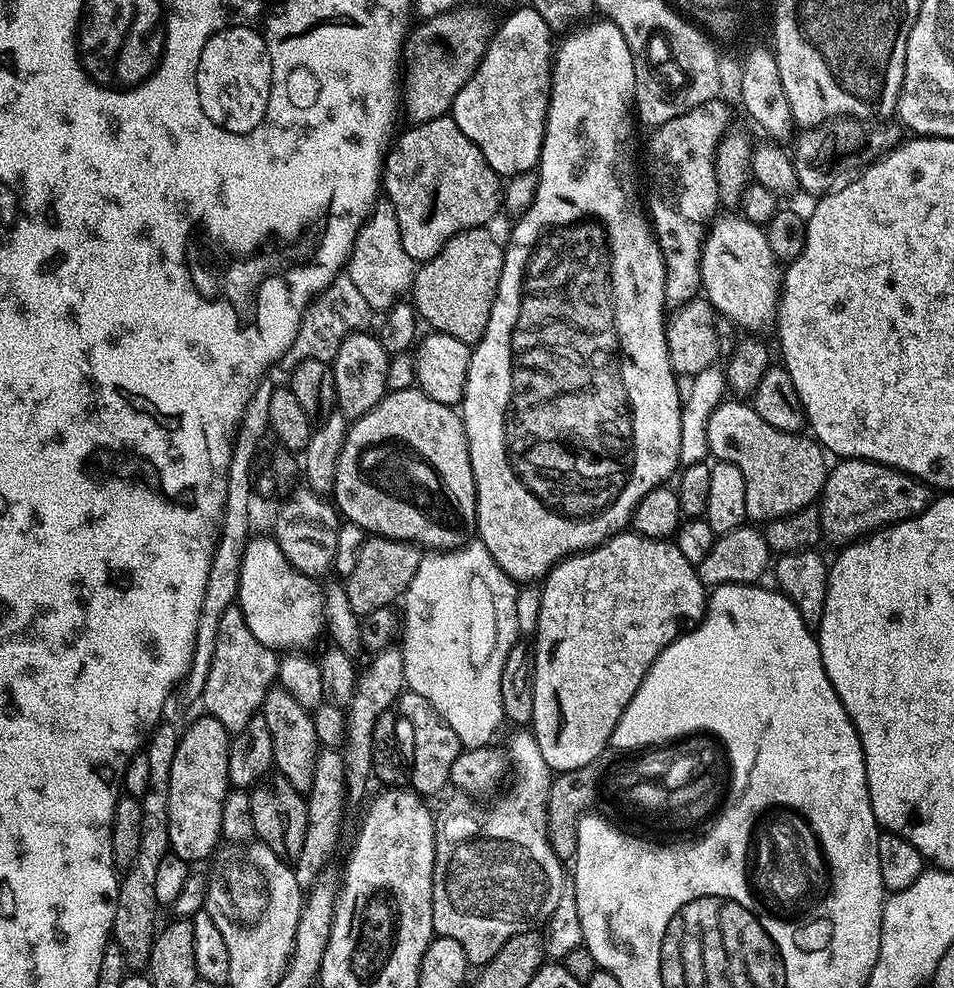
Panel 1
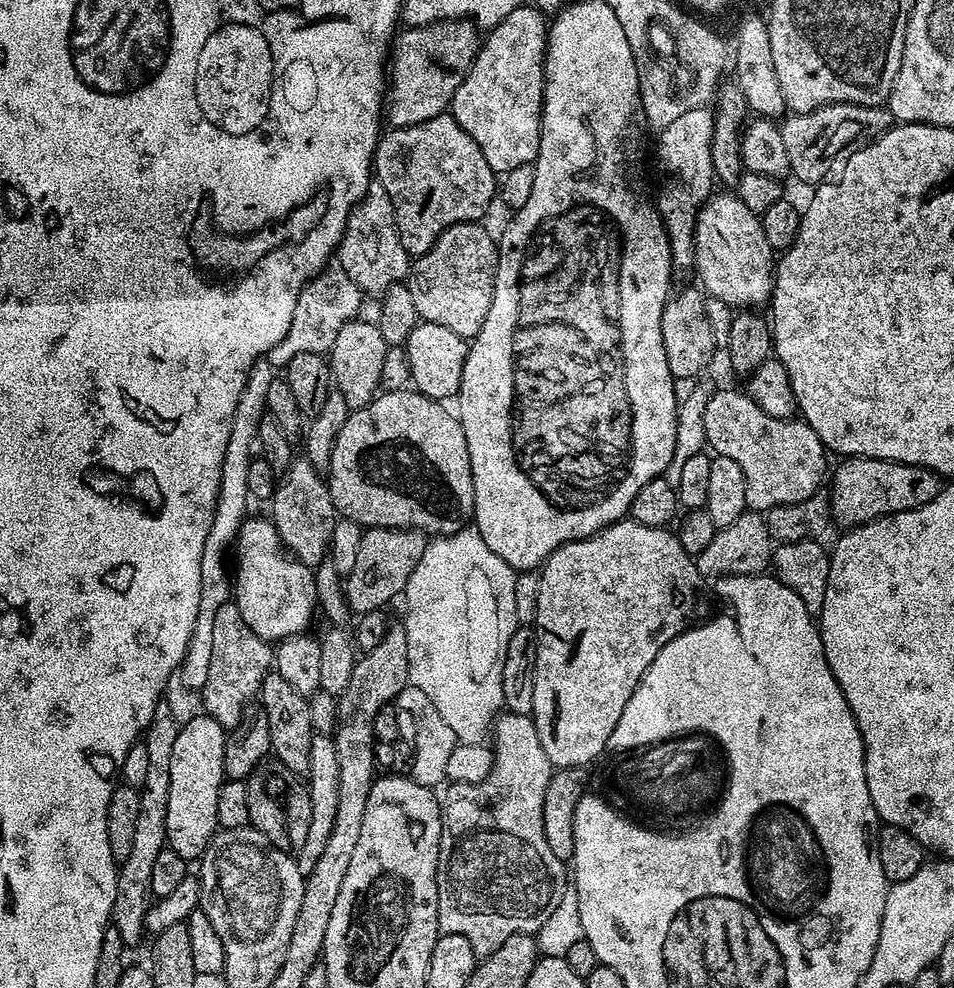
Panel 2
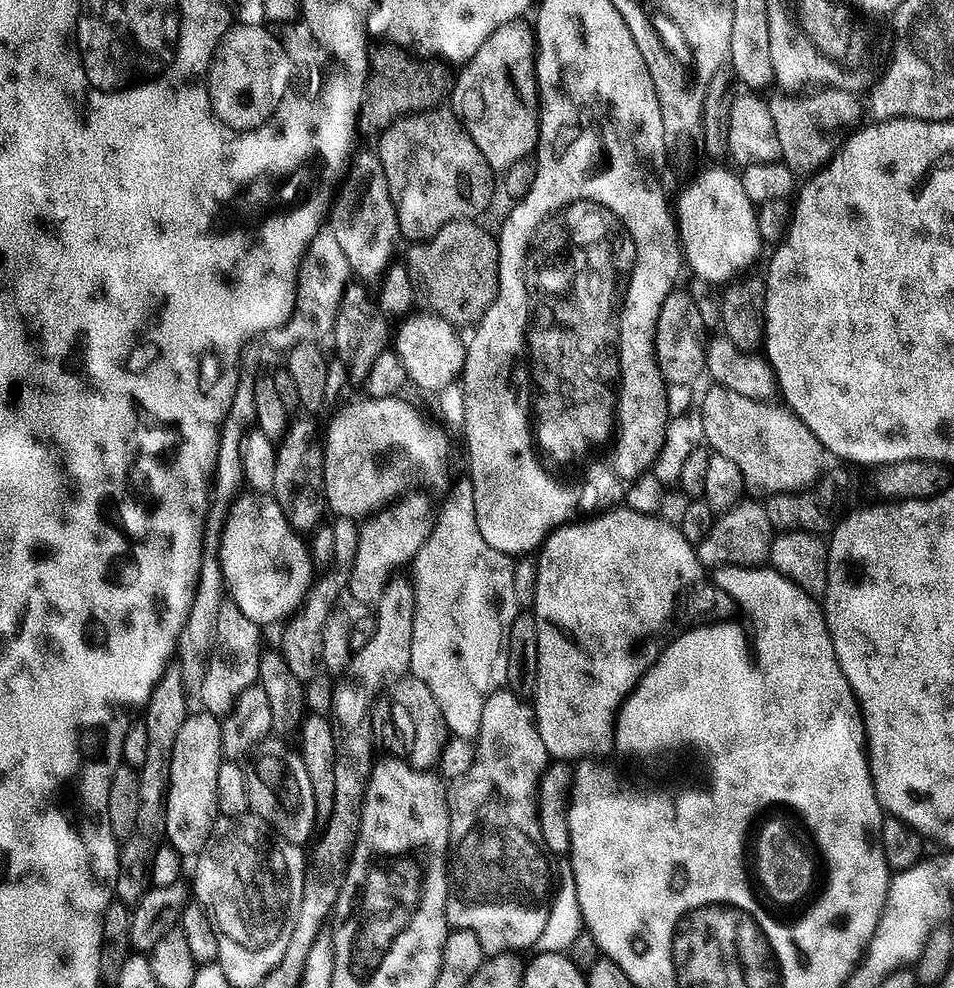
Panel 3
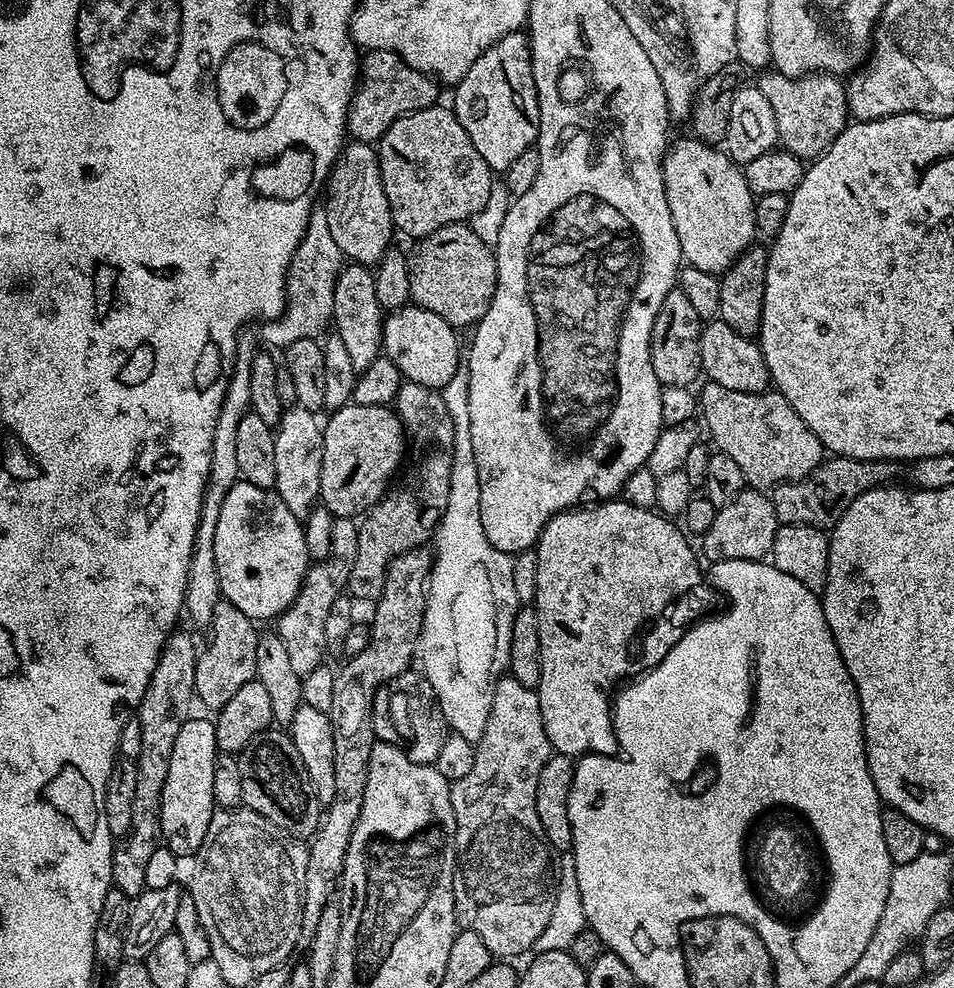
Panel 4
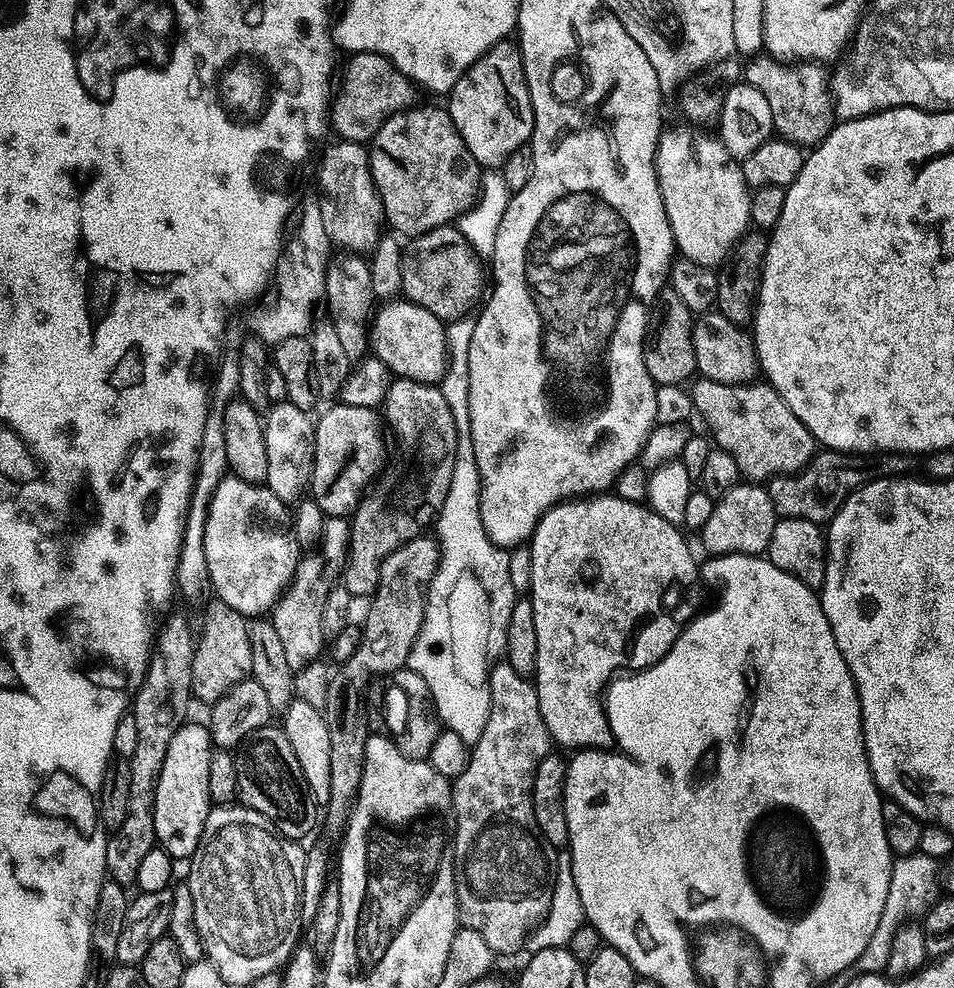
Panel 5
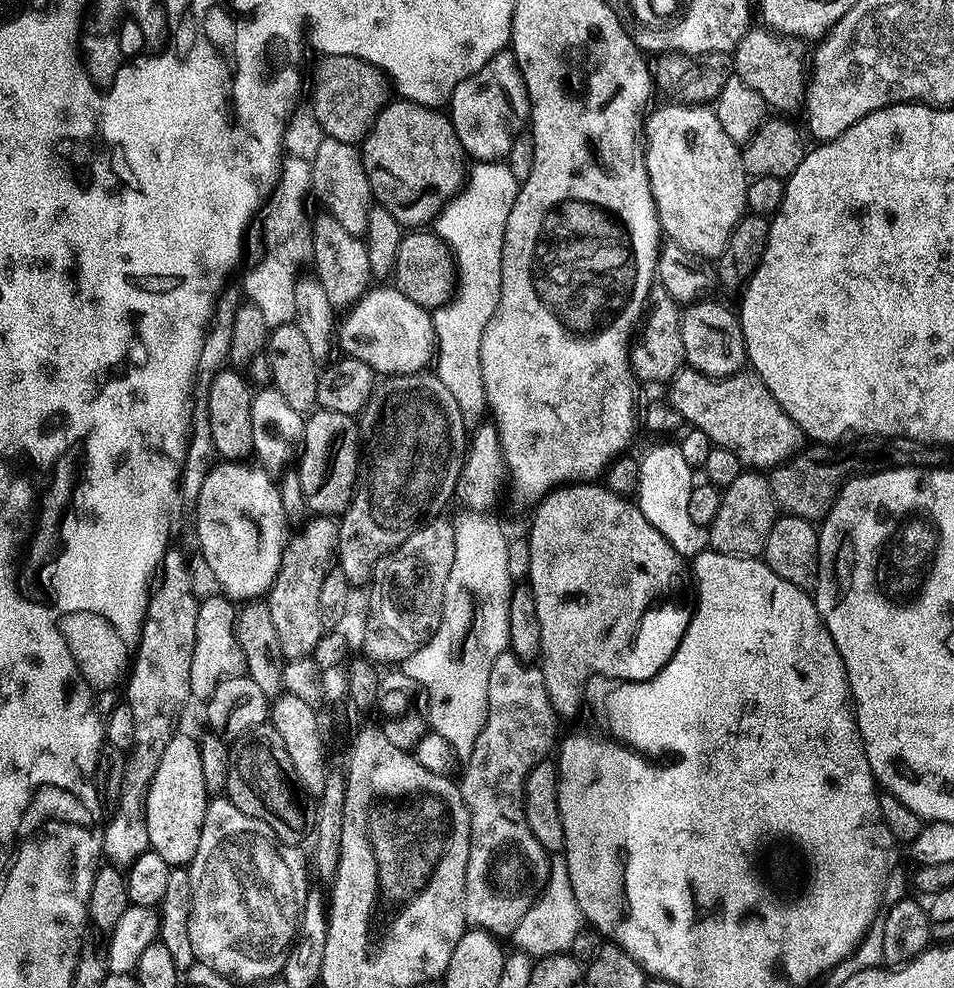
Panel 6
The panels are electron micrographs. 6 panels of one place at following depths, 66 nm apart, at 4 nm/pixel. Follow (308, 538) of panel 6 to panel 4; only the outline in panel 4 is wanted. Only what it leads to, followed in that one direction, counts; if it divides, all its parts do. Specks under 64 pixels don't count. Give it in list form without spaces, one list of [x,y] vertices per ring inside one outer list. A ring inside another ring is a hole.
[[[337,516],[335,519],[338,528],[333,528],[329,556],[315,565],[316,580],[309,579],[306,584],[307,591],[312,591],[316,596],[296,596],[292,605],[280,613],[275,621],[277,624],[274,624],[276,635],[282,638],[282,646],[286,646],[286,654],[290,657],[290,666],[294,669],[294,674],[302,678],[325,663],[324,651],[329,651],[330,648],[326,642],[326,617],[335,598],[347,589],[350,570],[354,570],[354,554],[358,554],[357,521],[350,516]],[[334,542],[344,542],[344,552],[340,558],[336,558],[334,554]]]

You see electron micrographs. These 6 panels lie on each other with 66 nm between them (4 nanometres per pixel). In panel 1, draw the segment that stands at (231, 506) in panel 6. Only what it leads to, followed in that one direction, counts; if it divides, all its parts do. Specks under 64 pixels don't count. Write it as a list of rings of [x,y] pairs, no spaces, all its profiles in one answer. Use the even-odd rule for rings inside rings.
[[[269,537],[249,539],[242,558],[238,606],[246,618],[246,626],[250,626],[250,634],[262,646],[273,650],[308,650],[326,632],[321,581],[294,570],[275,539]]]

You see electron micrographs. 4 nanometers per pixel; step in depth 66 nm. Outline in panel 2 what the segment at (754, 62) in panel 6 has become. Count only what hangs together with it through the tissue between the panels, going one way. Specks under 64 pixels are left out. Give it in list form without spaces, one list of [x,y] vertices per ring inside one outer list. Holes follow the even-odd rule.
[[[822,104],[812,112],[785,115],[779,130],[786,146],[786,158],[790,158],[791,175],[797,176],[804,184],[816,186],[827,181],[855,149],[876,140],[893,124],[892,116],[884,106],[866,108],[861,104]]]

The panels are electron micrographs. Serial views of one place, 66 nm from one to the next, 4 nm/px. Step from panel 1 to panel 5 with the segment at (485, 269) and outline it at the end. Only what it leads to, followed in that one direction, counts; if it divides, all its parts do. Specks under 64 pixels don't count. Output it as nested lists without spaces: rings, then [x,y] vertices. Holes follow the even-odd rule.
[[[444,224],[440,228],[435,228],[434,230],[430,230],[429,232],[423,232],[423,234],[421,234],[420,236],[411,237],[411,239],[407,241],[404,253],[402,254],[402,286],[400,287],[400,291],[402,293],[403,299],[409,300],[412,304],[422,306],[426,310],[430,310],[430,314],[434,314],[437,318],[445,322],[451,322],[461,319],[461,317],[463,317],[465,313],[467,313],[464,311],[466,311],[467,308],[470,307],[471,304],[479,298],[480,287],[482,287],[484,284],[483,276],[486,276],[485,271],[483,274],[483,272],[480,270],[480,262],[476,258],[475,252],[477,251],[473,248],[473,245],[469,244],[468,239],[466,239],[460,233],[459,227],[453,226],[452,224]]]

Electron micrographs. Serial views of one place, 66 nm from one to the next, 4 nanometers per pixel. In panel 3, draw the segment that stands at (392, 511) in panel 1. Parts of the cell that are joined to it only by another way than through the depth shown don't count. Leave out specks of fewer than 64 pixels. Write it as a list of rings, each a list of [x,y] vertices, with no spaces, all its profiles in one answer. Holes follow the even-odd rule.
[[[391,396],[390,398],[378,398],[377,400],[371,398],[363,398],[357,404],[348,404],[332,421],[328,424],[328,436],[323,437],[322,443],[324,446],[324,499],[326,501],[326,508],[329,513],[336,516],[350,516],[353,518],[367,518],[373,512],[379,512],[381,508],[388,507],[389,504],[394,504],[401,497],[409,494],[419,493],[422,488],[444,488],[447,489],[450,484],[448,480],[448,436],[449,433],[445,431],[439,423],[436,424],[432,420],[427,420],[410,401],[404,400],[400,396]]]

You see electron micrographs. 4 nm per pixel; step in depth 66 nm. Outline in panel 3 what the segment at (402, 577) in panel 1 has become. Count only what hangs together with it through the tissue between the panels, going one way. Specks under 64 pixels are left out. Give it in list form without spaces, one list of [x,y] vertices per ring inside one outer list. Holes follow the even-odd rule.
[[[409,494],[401,497],[394,504],[389,504],[386,508],[381,508],[379,512],[373,512],[360,524],[360,533],[358,534],[358,550],[354,554],[352,569],[348,575],[346,585],[347,591],[352,591],[352,596],[356,600],[369,600],[375,602],[380,599],[382,590],[386,590],[388,581],[401,571],[400,567],[411,565],[415,560],[420,547],[426,542],[426,538],[432,532],[434,523],[434,510],[431,504],[422,494]]]

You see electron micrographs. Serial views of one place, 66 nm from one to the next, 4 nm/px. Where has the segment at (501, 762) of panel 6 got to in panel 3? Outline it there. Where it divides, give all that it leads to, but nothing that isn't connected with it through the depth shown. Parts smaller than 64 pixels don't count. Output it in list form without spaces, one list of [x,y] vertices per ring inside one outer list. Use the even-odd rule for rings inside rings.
[[[493,690],[489,692],[486,702],[482,706],[482,726],[480,734],[474,741],[476,757],[472,759],[470,770],[466,774],[455,777],[447,785],[446,795],[448,797],[448,897],[444,906],[444,913],[449,925],[453,929],[461,928],[470,930],[482,946],[485,957],[497,956],[500,952],[521,950],[520,948],[531,949],[542,934],[546,926],[546,914],[550,914],[552,905],[552,894],[554,891],[554,868],[550,861],[549,853],[542,842],[542,830],[538,826],[538,810],[536,809],[536,791],[540,788],[540,779],[550,763],[550,757],[546,746],[542,746],[542,738],[538,734],[536,725],[536,713],[531,703],[523,704],[521,697],[510,690]]]

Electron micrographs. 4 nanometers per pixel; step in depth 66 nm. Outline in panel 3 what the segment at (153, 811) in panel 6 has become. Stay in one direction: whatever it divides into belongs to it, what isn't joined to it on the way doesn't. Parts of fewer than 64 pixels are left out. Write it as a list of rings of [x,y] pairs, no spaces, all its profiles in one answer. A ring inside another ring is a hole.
[[[203,710],[185,716],[174,738],[172,757],[168,760],[168,790],[164,797],[164,831],[167,843],[181,857],[195,857],[213,835],[212,819],[217,819],[216,787],[218,766],[222,762],[224,737],[217,717]]]

